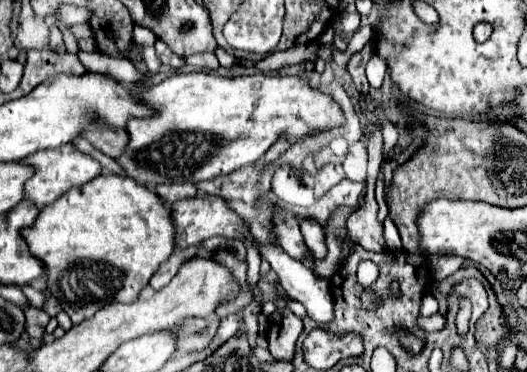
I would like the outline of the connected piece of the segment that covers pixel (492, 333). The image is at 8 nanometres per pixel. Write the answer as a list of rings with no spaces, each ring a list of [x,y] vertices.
[[[487,285],[487,293],[489,293],[489,309],[483,313],[483,317],[475,323],[475,339],[479,345],[485,345],[489,349],[497,349],[497,343],[507,337],[507,333],[511,331],[505,325],[505,317],[501,311],[501,305],[495,299],[495,293],[491,291],[491,287]]]

